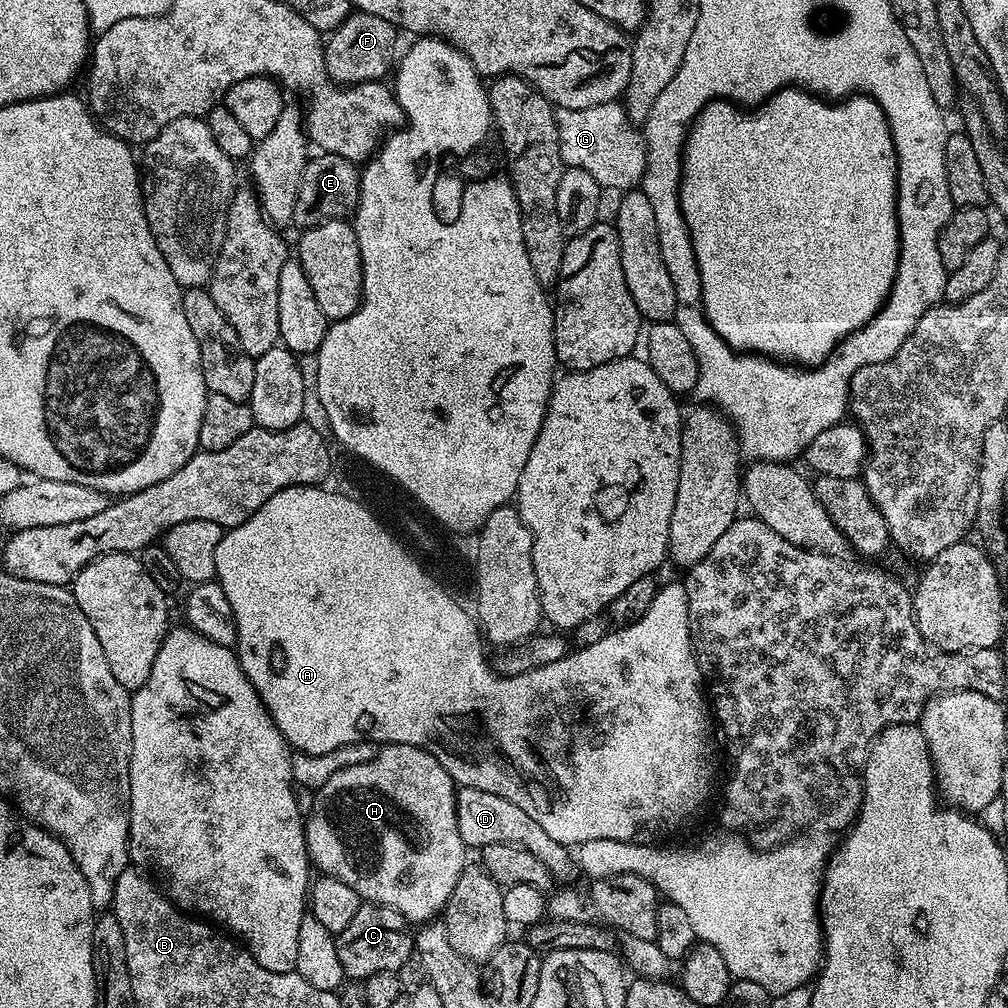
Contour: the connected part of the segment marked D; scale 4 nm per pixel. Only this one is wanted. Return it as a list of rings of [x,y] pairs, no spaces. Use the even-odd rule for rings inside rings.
[[[460,788],[456,793],[456,817],[458,818],[458,834],[462,834],[462,842],[464,847],[469,850],[482,850],[491,844],[517,844],[519,848],[530,850],[530,854],[534,854],[534,858],[538,858],[542,862],[542,866],[546,866],[546,870],[550,870],[553,881],[568,882],[572,875],[577,875],[578,868],[574,863],[574,856],[570,853],[569,845],[562,842],[554,842],[554,838],[550,838],[550,834],[546,834],[546,830],[542,830],[542,826],[538,826],[538,822],[534,822],[534,818],[530,818],[530,814],[525,814],[519,806],[514,806],[514,802],[506,802],[506,798],[498,798],[498,794],[486,794],[486,790],[474,790],[473,788]]]

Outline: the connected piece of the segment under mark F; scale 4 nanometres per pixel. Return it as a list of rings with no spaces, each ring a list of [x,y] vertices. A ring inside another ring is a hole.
[[[353,11],[324,40],[324,65],[330,79],[341,86],[362,84],[365,80],[383,81],[384,75],[393,71],[398,56],[396,32],[397,25],[386,22],[386,18]]]

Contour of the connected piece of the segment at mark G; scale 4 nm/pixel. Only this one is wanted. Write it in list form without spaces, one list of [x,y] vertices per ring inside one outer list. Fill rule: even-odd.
[[[611,100],[602,106],[586,106],[582,110],[556,108],[556,125],[558,126],[560,157],[565,166],[586,170],[590,178],[594,178],[594,182],[598,182],[604,190],[608,188],[632,190],[643,181],[648,147],[644,145],[643,131],[628,116],[623,103]]]

